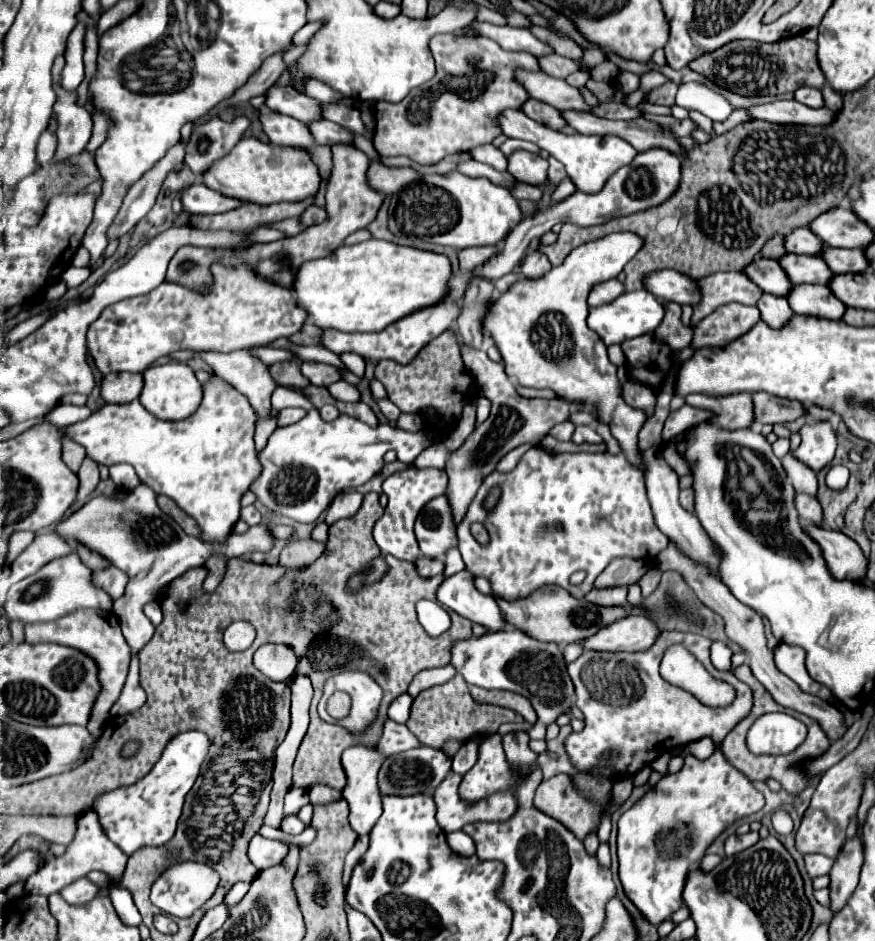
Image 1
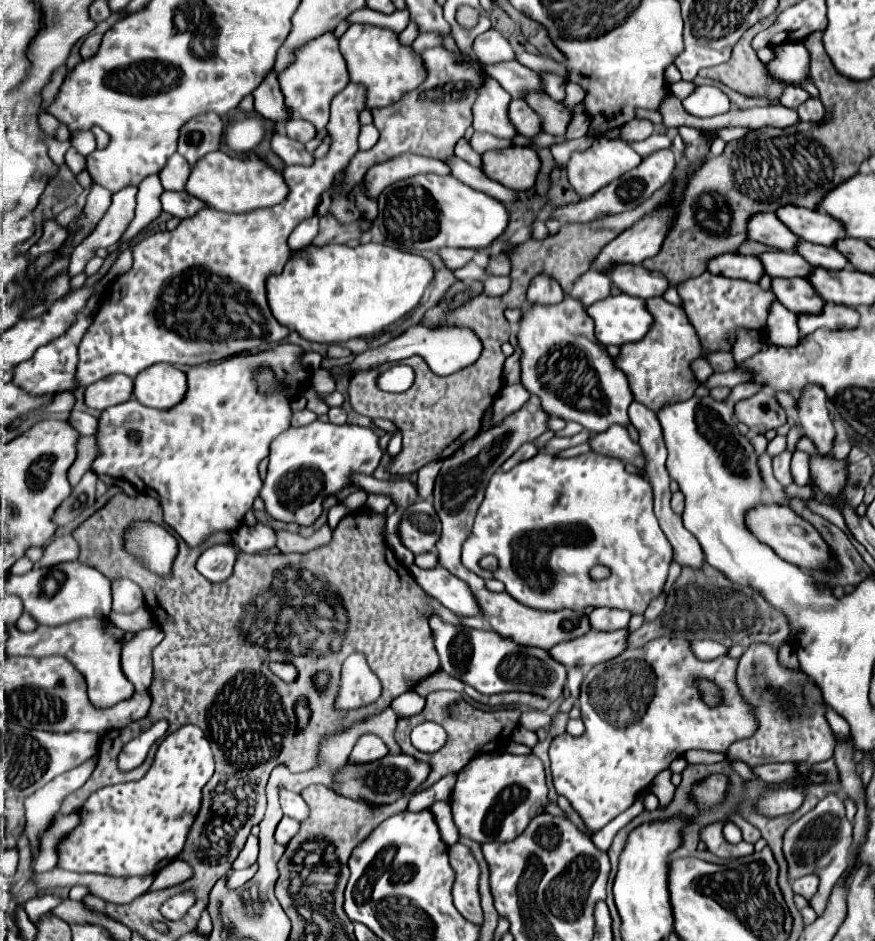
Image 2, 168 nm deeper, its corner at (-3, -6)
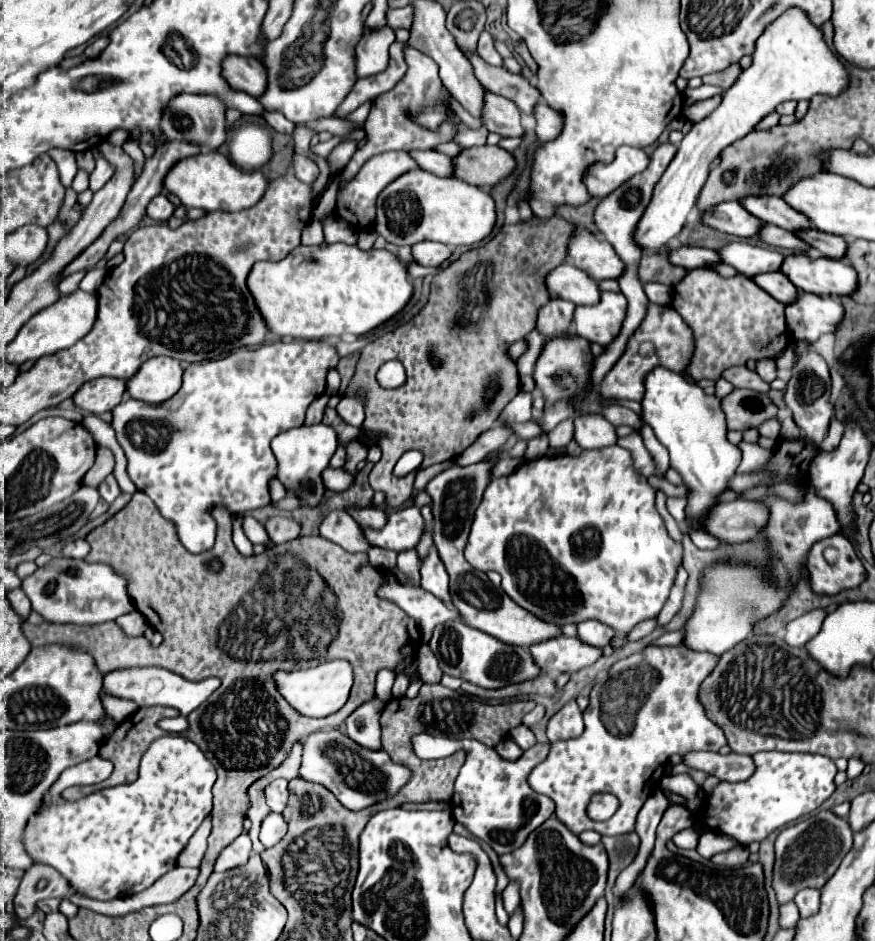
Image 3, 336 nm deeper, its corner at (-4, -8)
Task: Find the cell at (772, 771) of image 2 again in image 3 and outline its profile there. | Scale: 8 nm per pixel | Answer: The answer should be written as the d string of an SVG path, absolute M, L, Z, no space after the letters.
M688 753L684 755L684 763L688 767L706 771L708 775L714 775L722 781L736 783L736 781L746 781L754 775L756 765L752 757L746 755L720 755L720 753Z

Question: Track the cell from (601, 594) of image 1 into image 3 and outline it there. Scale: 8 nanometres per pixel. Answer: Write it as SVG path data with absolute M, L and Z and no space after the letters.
M588 619L578 623L578 637L588 645L606 647L616 637L616 629L612 629L610 625L604 625L602 621Z

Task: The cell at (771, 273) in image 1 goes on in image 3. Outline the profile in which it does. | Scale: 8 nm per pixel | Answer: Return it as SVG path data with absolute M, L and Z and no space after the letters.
M688 245L678 247L678 253L676 253L676 249L672 249L670 251L670 261L674 265L682 265L686 269L710 267L710 265L720 265L722 263L716 251L710 251L710 249L704 249L704 247L688 247Z

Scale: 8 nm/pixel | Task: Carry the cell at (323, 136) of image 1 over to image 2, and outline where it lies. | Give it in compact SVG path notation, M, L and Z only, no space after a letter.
M297 117L285 121L285 131L291 139L295 139L299 143L307 143L315 137L315 127L311 123L307 123L305 119L297 119Z

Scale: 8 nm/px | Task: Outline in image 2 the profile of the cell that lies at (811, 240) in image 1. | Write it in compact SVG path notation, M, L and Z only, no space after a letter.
M771 213L753 215L751 223L747 223L747 239L759 241L763 245L769 245L769 247L775 247L775 249L783 249L783 251L795 251L795 245L799 243L799 237L793 235Z

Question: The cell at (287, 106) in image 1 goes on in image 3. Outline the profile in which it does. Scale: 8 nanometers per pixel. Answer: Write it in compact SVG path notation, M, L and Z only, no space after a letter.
M230 57L224 61L224 77L228 77L236 89L244 89L256 99L262 97L268 87L268 69L258 59Z

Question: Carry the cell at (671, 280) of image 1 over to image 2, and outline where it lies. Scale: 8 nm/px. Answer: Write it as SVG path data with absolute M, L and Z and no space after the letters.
M611 265L605 275L609 275L613 285L623 293L639 299L659 297L669 287L663 275L659 275L657 271L647 271L641 265Z

